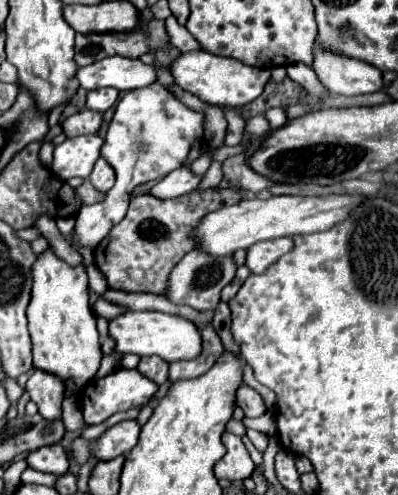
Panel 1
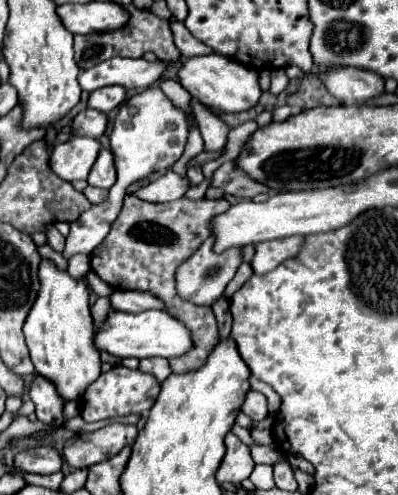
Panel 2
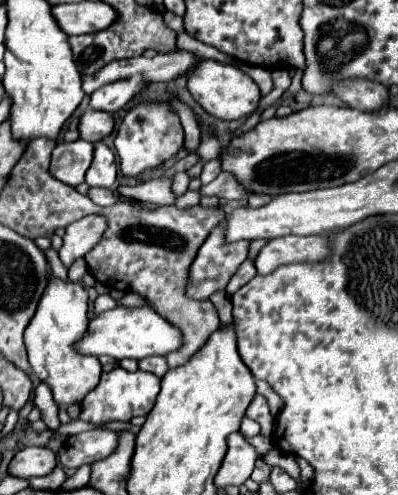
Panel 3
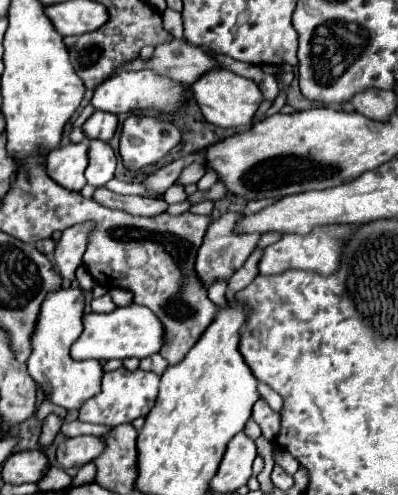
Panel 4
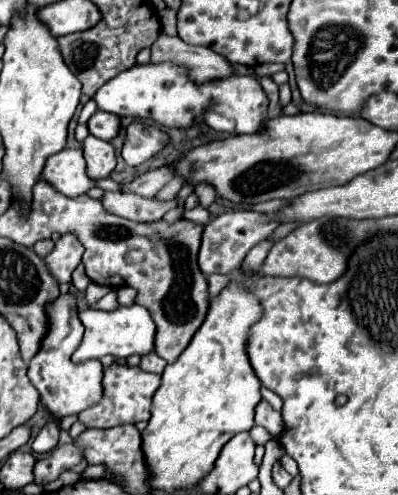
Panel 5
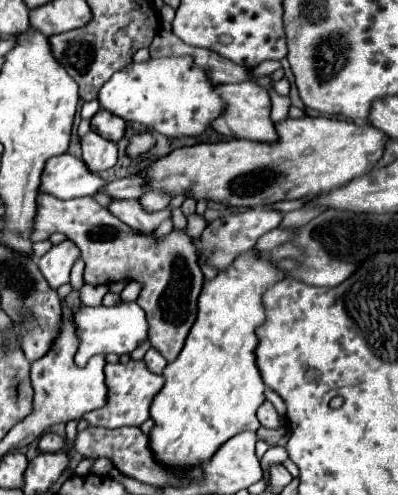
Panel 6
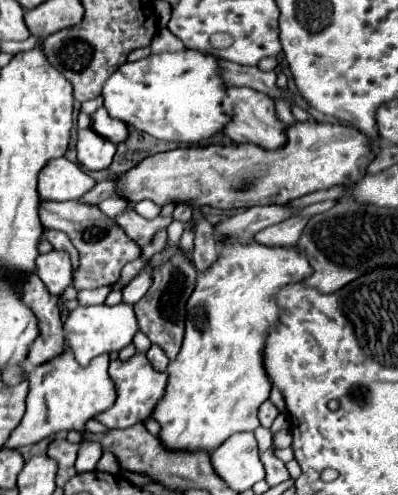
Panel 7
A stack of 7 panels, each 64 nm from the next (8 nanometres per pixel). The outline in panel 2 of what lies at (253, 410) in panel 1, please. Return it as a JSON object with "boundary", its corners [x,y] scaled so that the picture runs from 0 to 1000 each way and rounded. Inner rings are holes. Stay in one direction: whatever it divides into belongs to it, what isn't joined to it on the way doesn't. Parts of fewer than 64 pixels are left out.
{"boundary":[[[628,788],[628,792],[618,796],[618,808],[613,808],[613,820],[608,820],[608,832],[613,832],[618,840],[628,840],[633,848],[643,848],[643,853],[673,844],[668,804],[663,804],[653,792]]]}

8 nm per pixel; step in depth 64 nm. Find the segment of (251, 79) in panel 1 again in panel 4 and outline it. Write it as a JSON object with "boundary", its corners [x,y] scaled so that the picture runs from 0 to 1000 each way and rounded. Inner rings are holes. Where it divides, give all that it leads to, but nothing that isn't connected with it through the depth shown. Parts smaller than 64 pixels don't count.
{"boundary":[[[568,137],[513,149],[492,170],[482,170],[482,186],[487,186],[487,198],[492,198],[513,238],[528,251],[553,255],[553,259],[598,259],[598,263],[633,259],[638,234],[643,234],[653,210],[663,206],[663,194],[638,162],[598,154]]]}

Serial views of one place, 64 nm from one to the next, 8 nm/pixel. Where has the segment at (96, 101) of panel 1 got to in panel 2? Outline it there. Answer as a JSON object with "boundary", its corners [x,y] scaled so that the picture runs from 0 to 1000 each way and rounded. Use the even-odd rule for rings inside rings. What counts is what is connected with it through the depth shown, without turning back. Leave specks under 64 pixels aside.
{"boundary":[[[261,174],[224,192],[221,216],[251,226],[276,226],[317,206],[317,178],[307,174]]]}

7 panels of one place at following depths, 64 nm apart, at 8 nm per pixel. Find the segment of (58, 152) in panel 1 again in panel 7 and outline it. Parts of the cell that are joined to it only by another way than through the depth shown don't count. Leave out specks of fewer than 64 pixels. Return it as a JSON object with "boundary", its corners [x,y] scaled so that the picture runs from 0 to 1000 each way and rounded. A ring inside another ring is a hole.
{"boundary":[[[141,319],[126,323],[95,356],[95,392],[111,408],[161,408],[161,404],[196,404],[216,392],[241,368],[211,352],[211,343],[166,323]]]}

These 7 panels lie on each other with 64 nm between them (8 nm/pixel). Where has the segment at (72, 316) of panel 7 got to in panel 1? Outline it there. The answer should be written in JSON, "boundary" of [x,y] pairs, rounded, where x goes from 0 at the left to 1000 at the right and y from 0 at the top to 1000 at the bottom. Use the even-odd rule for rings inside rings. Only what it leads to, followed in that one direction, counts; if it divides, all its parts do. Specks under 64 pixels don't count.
{"boundary":[[[312,630],[271,651],[271,675],[291,691],[286,711],[296,715],[347,715],[347,719],[402,719],[417,731],[482,727],[503,715],[503,675],[497,663],[452,638],[412,630]]]}

